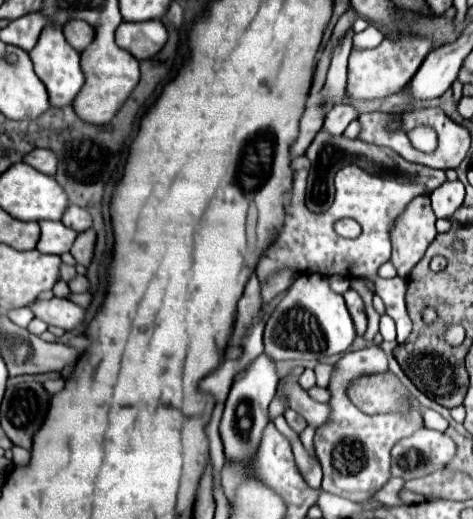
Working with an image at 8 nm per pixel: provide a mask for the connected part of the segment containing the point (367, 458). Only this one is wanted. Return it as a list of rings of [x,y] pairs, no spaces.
[[[376,339],[376,345],[366,347],[362,351],[346,353],[338,363],[336,371],[330,381],[330,405],[332,405],[332,421],[328,425],[322,425],[314,435],[314,451],[318,455],[318,461],[322,463],[324,479],[322,489],[334,495],[340,495],[344,499],[362,503],[368,501],[380,491],[390,479],[390,451],[396,445],[396,441],[414,435],[418,429],[424,427],[420,403],[416,397],[408,397],[406,411],[404,413],[386,413],[386,415],[366,415],[362,413],[350,399],[348,399],[348,385],[354,379],[366,377],[366,375],[378,375],[388,373],[388,359],[384,349],[380,347],[382,339]]]

